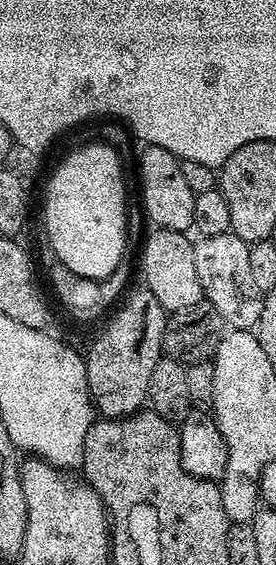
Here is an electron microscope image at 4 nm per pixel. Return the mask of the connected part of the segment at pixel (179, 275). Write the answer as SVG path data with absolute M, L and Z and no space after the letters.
M155 228L149 232L146 233L147 241L139 252L142 287L150 290L153 298L161 302L164 312L168 314L180 314L198 307L203 300L203 291L201 281L197 278L197 265L193 262L195 246L192 237L187 232L174 232L164 228Z

